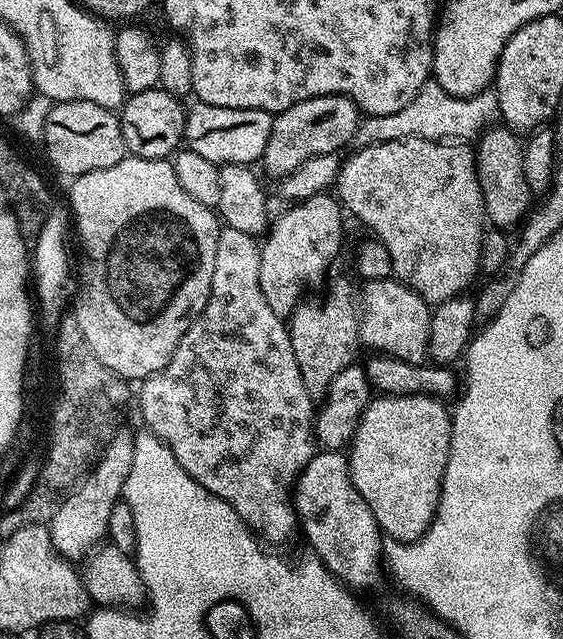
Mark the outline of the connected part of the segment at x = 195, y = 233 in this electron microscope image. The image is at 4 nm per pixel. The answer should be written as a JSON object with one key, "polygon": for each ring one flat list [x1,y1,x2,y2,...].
{"polygon":[[127,155,126,159,116,162,116,166,108,166,104,170,92,170,83,176,73,177,71,184,74,185,70,188,68,205,72,213,73,227,75,229,78,227,78,240,82,243,82,285,78,288,78,301,74,304,72,315,79,323,83,338,97,360,104,362,104,366,108,366,108,370,112,370,115,377,123,376,126,380,141,382,152,374,164,371,180,338,184,338,184,334,190,329,190,321,201,312,202,307,206,305,206,299,210,297,210,287,216,270,219,217,215,209,196,202,196,198,190,197,180,187,180,182,176,179,176,170,169,159,149,160]]}

